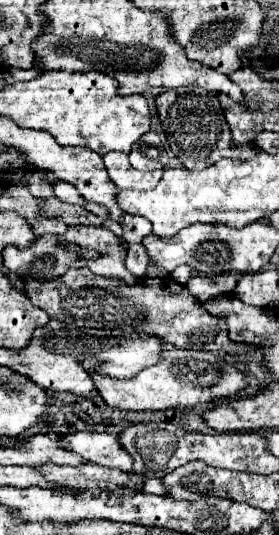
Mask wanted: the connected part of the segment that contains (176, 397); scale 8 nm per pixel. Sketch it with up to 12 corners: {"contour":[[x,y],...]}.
{"contour":[[166,350],[134,378],[100,376],[96,390],[122,410],[210,404],[246,388],[214,352]]}

